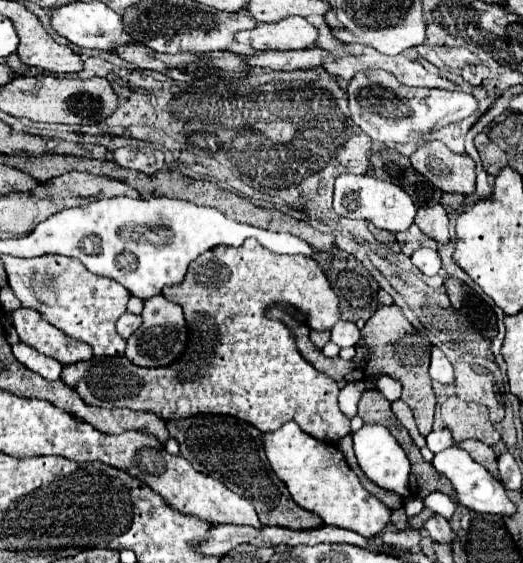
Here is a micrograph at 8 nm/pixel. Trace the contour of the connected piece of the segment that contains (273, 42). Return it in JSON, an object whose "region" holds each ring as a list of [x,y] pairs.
{"region":[[[291,16],[275,24],[257,24],[253,30],[237,32],[235,40],[255,50],[303,50],[313,48],[319,30],[301,16]]]}

